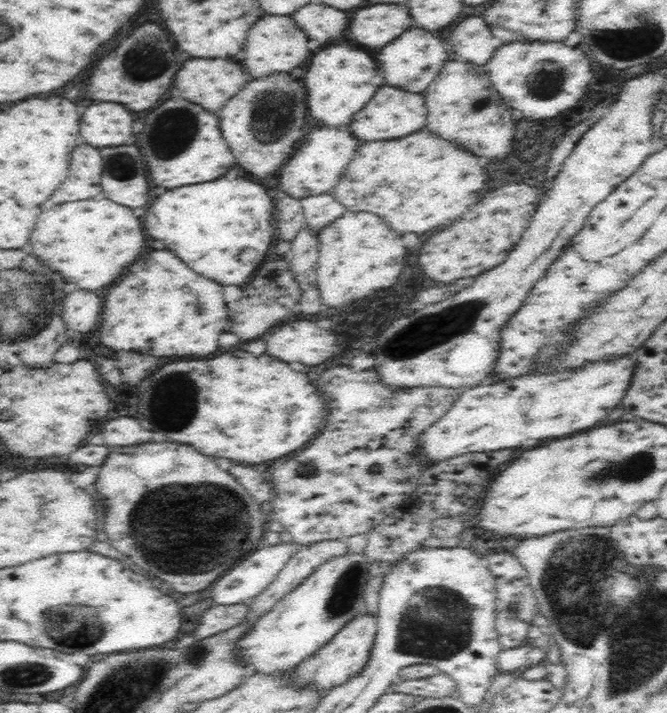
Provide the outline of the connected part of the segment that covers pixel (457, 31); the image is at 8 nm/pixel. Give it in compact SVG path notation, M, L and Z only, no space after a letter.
M468 16L452 28L450 44L456 59L477 65L486 64L502 42L478 16Z

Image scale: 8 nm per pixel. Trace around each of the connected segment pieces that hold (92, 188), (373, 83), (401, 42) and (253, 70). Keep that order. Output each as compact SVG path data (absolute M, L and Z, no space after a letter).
M80 144L74 148L70 160L70 174L66 182L52 194L50 200L56 204L72 202L72 200L86 200L98 196L102 192L100 178L102 178L102 156L98 148L90 144Z
M346 44L330 46L318 52L310 62L304 82L308 90L308 110L312 118L322 122L324 126L348 124L352 116L358 110L362 110L376 94L376 90L384 84L382 72L378 70L378 64L374 62L374 58L362 48L354 48Z
M412 28L412 30L406 30L400 38L390 42L388 46L384 46L376 58L378 58L380 70L384 72L386 84L398 86L398 90L423 91L430 86L431 82L434 82L434 77L450 59L446 58L446 52L450 54L450 50L444 48L442 40L436 38L432 32L422 28Z
M264 16L264 18L260 18L250 28L244 50L246 50L244 52L244 66L248 68L250 76L254 76L254 78L262 78L262 76L276 74L276 72L290 72L292 68L300 66L310 56L308 38L296 26L294 18L290 18L290 16Z

